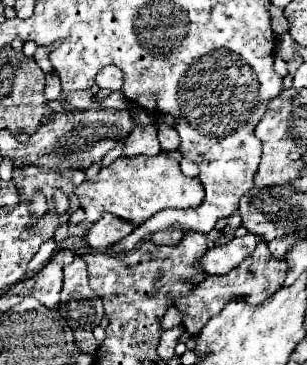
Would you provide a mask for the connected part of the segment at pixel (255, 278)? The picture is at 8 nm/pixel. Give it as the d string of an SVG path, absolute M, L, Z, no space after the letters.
M261 237L255 251L241 261L239 267L235 267L231 273L227 275L217 275L217 277L207 277L205 281L201 281L199 285L193 287L191 295L187 297L179 297L175 299L175 307L183 313L183 327L185 331L189 331L193 337L197 337L201 333L201 327L213 317L217 315L223 305L229 303L229 299L237 297L237 299L245 299L251 305L257 305L261 301L265 301L267 297L271 297L275 291L279 291L283 287L283 281L287 277L287 261L279 261L271 255L267 241Z

